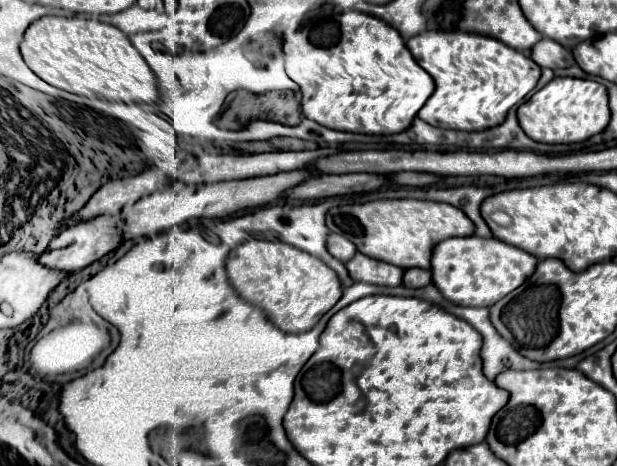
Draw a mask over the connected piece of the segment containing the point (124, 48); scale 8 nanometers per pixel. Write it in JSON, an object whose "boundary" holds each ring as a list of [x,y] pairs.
{"boundary":[[[40,17],[20,43],[26,65],[46,83],[68,93],[94,93],[108,101],[160,103],[156,77],[128,37],[112,25],[80,17]]]}

